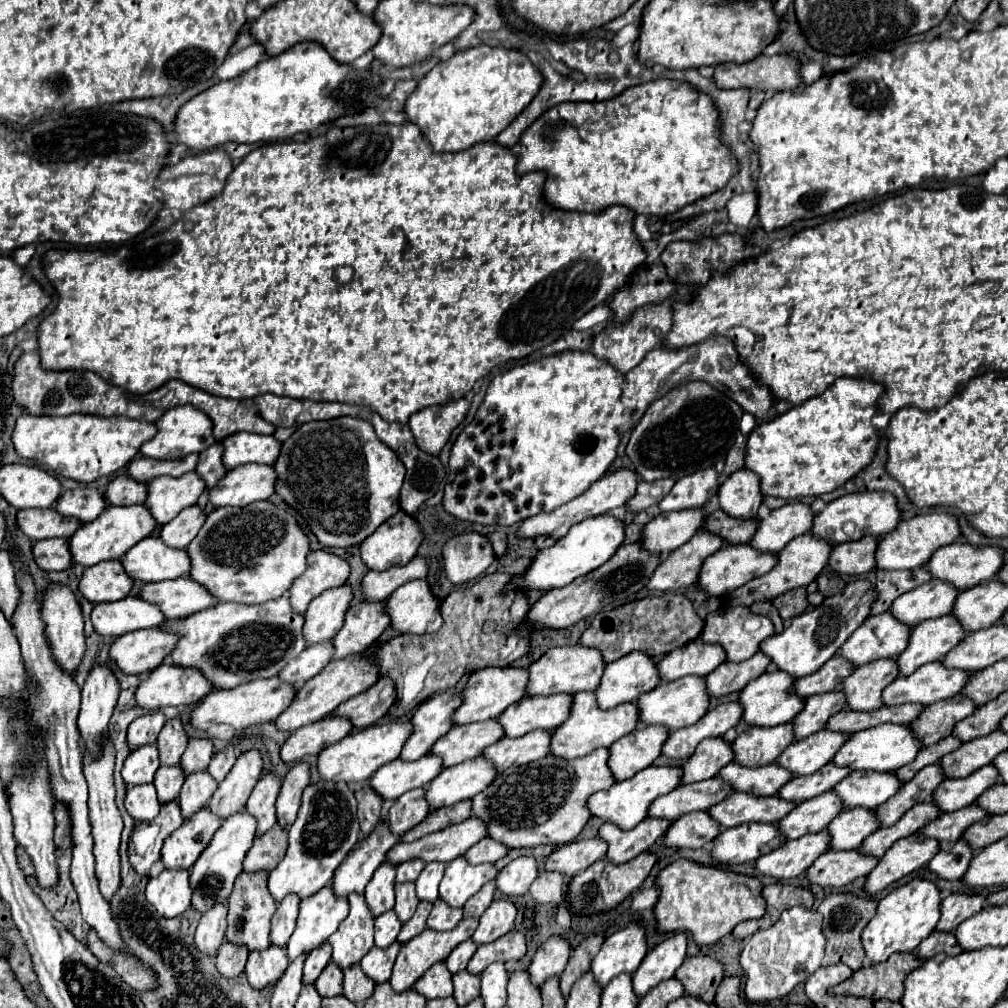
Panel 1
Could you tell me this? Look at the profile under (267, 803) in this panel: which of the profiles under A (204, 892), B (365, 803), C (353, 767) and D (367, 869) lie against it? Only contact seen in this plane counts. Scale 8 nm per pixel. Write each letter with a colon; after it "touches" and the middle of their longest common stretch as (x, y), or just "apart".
A: touches (255, 820)
B: apart
C: apart
D: apart

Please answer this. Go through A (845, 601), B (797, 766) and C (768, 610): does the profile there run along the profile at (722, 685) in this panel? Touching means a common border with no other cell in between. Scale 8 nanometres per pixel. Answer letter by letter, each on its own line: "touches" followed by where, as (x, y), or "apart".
A: touches (765, 655)
B: apart
C: apart

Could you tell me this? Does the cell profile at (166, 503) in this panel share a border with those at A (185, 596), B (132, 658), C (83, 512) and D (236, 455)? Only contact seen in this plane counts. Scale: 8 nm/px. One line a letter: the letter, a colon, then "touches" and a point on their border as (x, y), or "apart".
A: apart
B: apart
C: apart
D: apart

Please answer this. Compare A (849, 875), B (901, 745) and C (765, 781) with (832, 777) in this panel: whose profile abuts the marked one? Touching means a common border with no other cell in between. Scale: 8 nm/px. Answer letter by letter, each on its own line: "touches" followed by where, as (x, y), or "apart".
A: apart
B: touches (840, 765)
C: touches (783, 785)

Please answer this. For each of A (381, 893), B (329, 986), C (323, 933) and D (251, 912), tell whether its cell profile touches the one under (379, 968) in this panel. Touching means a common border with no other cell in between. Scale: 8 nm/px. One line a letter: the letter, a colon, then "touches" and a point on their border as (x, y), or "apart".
A: apart
B: apart
C: apart
D: apart

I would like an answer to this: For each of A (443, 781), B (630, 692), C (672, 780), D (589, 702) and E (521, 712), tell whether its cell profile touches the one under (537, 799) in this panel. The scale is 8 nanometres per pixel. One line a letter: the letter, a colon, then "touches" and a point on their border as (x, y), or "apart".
A: touches (484, 787)
B: apart
C: touches (593, 794)
D: touches (577, 757)
E: apart

